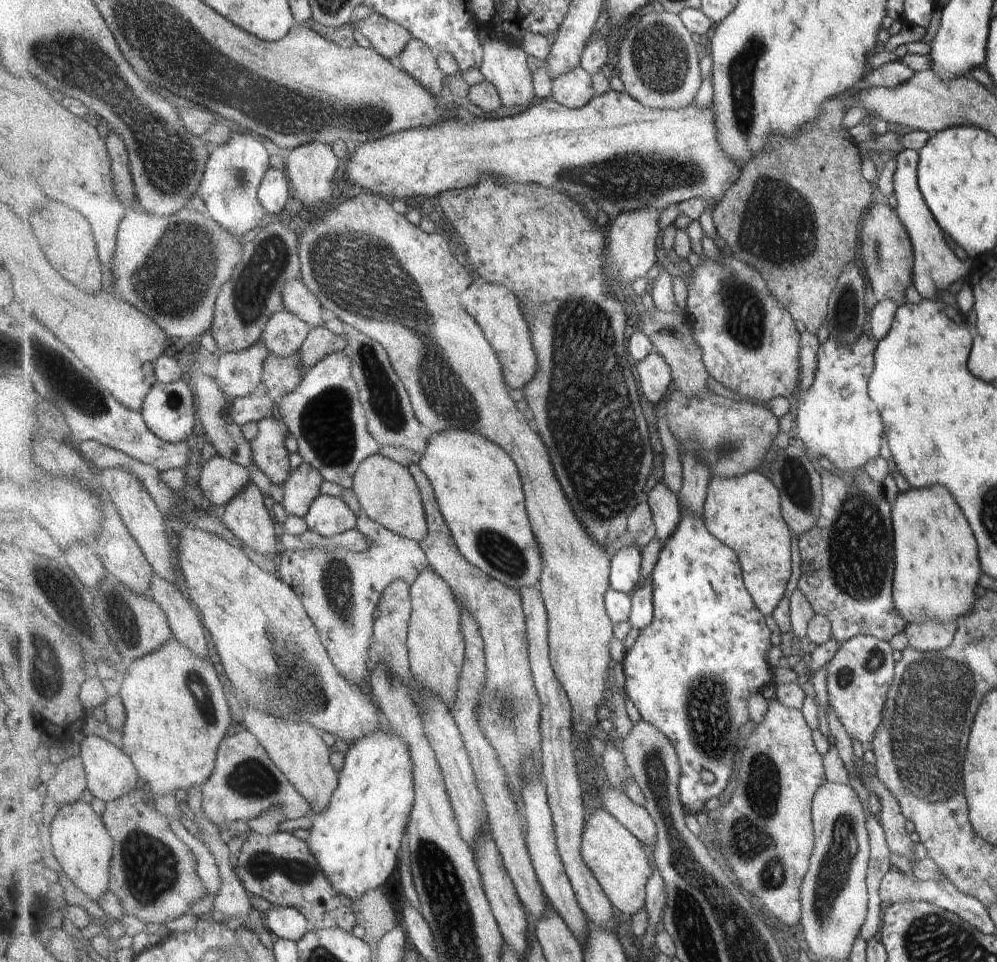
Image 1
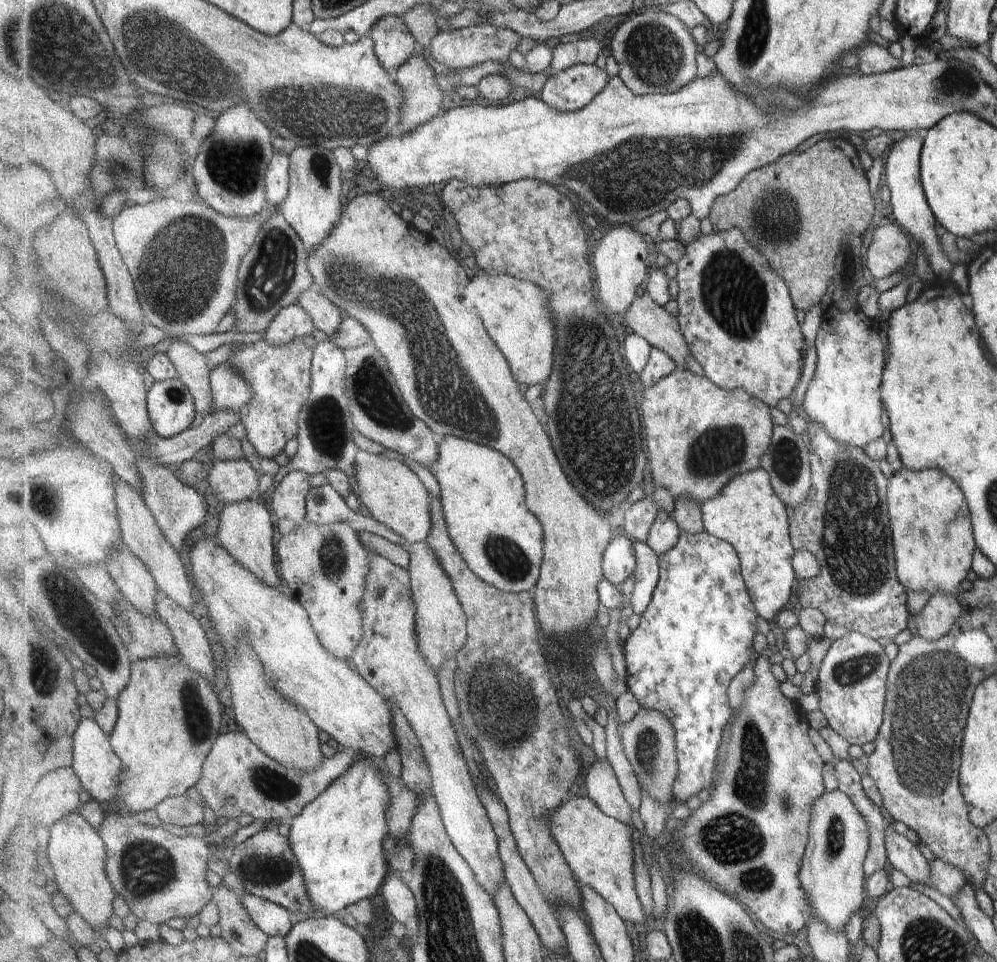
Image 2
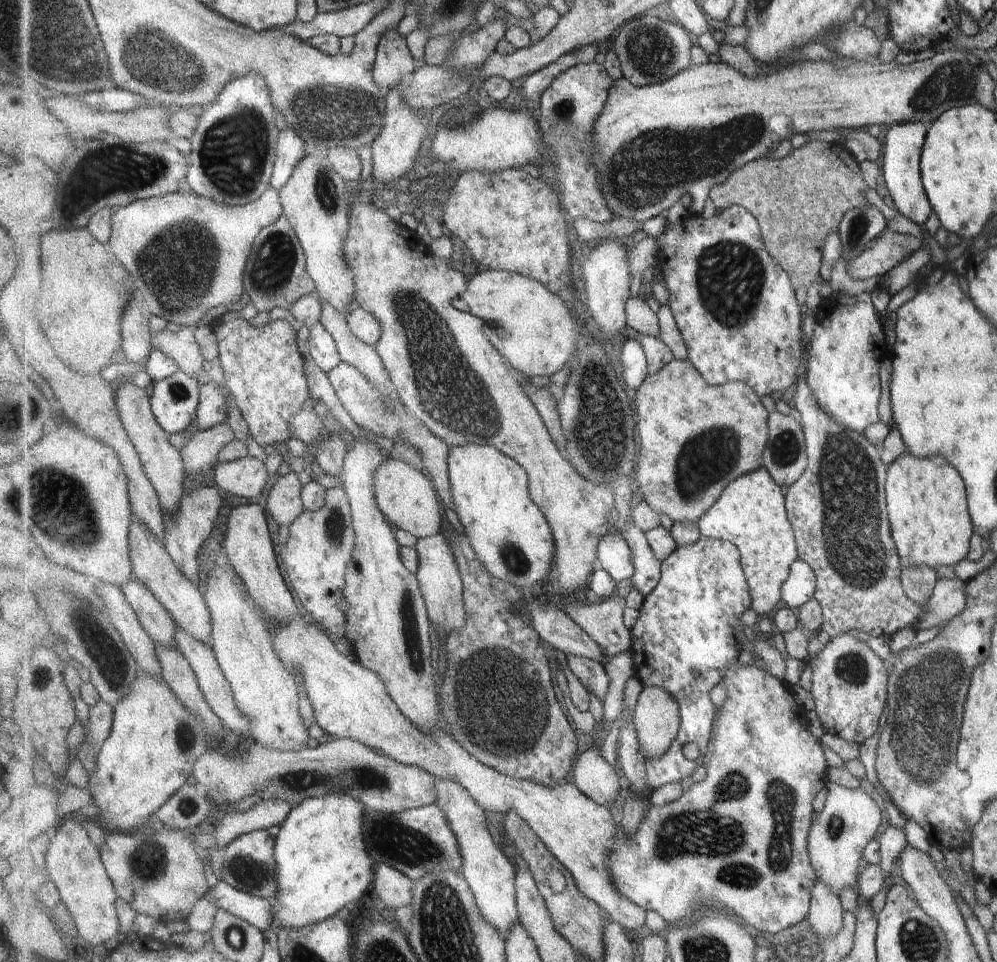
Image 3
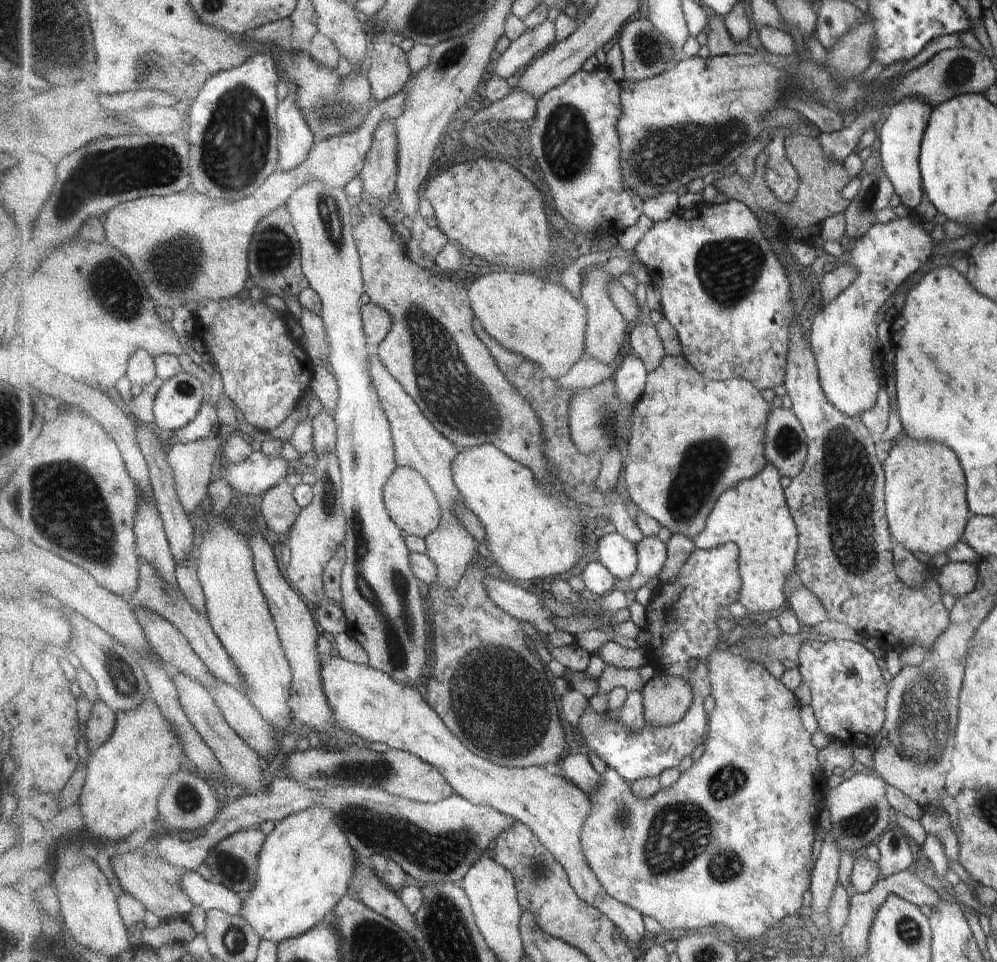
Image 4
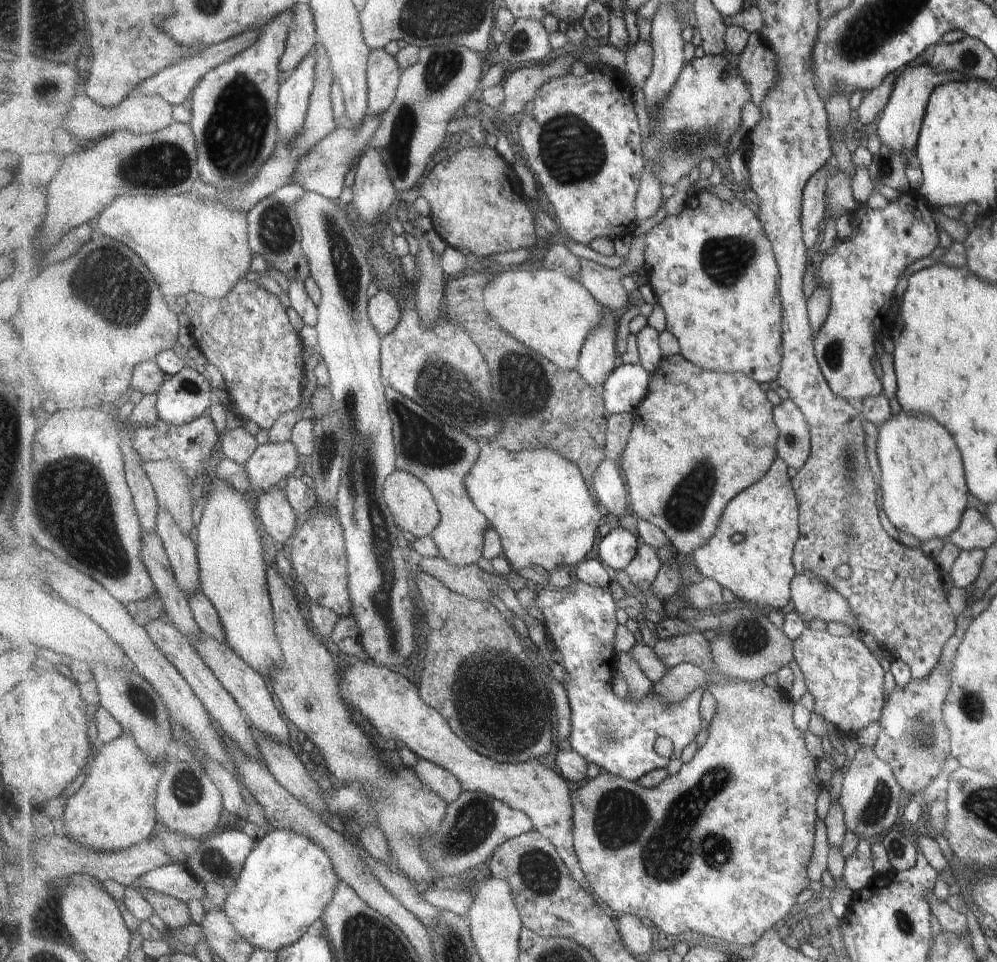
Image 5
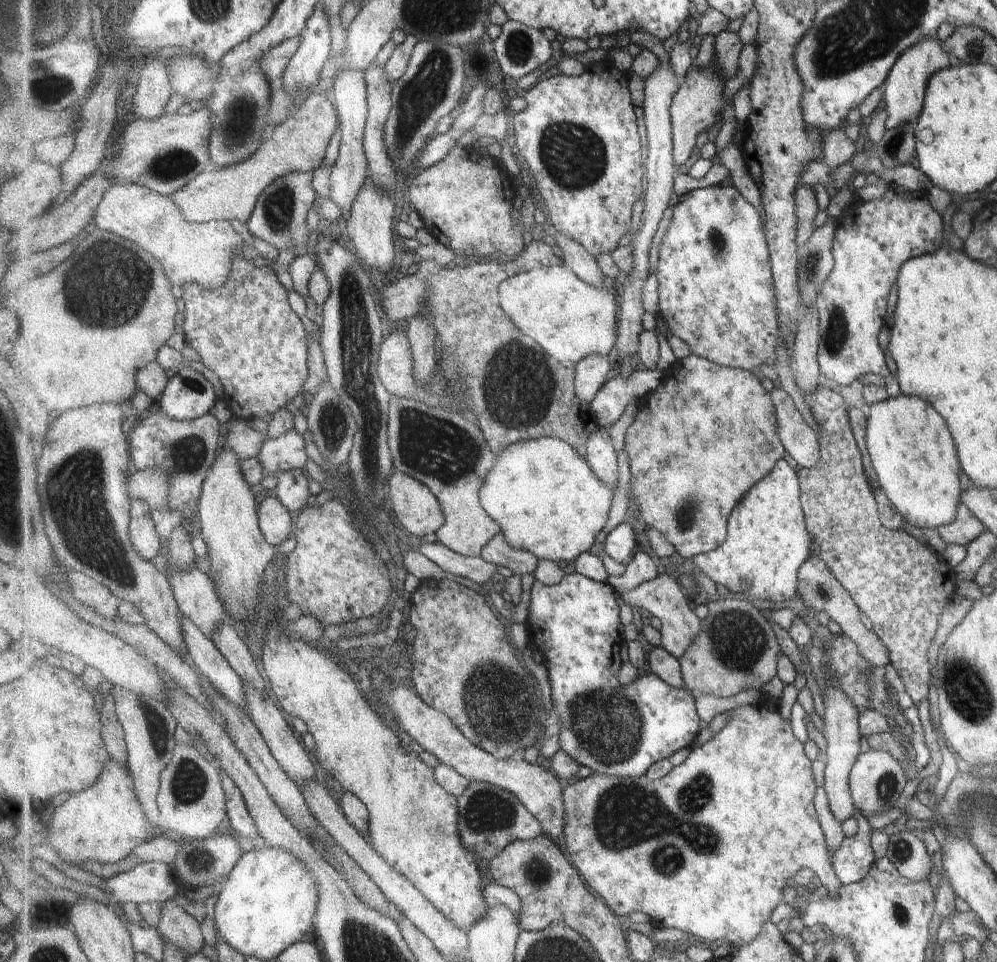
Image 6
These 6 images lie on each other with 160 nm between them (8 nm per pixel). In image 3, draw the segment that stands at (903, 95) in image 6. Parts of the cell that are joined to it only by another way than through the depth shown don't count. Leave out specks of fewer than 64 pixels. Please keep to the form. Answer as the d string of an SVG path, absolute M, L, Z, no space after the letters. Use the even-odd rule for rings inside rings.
M920 122L889 125L881 152L881 176L885 182L885 192L892 198L896 212L920 225L932 211L921 184L918 165L925 133L926 126Z

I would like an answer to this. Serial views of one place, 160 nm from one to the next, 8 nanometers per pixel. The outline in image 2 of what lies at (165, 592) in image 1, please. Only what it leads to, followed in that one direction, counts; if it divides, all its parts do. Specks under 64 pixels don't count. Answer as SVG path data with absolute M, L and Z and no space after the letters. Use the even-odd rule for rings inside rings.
M161 590L158 592L158 616L174 634L181 658L183 658L195 672L199 673L203 678L206 678L212 687L212 680L215 678L215 672L217 672L215 656L213 656L211 644L209 644L207 634L205 634L205 630L201 628L199 620L191 615L187 609L179 606L178 602L175 602L168 594L165 594Z

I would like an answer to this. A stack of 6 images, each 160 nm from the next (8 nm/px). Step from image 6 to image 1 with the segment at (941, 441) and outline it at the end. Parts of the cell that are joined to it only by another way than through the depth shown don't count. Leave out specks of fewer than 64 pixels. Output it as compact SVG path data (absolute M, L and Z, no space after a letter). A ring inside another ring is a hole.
M941 485L922 489L909 488L907 492L898 492L895 501L890 504L890 519L894 554L892 601L895 612L902 618L904 626L920 625L927 621L957 622L959 617L965 617L974 604L973 588L977 585L981 570L971 529L950 492Z

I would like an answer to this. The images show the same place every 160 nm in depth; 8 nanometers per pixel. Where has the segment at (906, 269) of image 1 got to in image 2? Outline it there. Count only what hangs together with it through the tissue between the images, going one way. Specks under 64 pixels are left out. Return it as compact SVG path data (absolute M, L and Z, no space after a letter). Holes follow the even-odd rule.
M894 223L874 227L871 241L865 252L863 265L874 279L893 276L902 269L913 253L909 241L901 229Z

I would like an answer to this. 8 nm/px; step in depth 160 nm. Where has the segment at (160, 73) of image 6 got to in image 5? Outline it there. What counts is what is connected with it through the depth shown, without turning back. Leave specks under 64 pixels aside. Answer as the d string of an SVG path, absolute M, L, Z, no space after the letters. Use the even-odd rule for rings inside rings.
M134 93L119 106L109 108L95 102L89 95L83 94L73 102L64 125L83 143L87 140L96 142L115 131L122 130L131 131L136 135L148 135L168 129L174 122L173 105L159 95L148 97Z

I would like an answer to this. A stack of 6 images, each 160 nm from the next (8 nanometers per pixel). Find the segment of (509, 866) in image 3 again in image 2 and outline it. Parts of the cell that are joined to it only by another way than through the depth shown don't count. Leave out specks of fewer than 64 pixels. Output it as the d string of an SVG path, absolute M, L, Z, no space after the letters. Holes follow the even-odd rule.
M369 550L368 553L372 562L363 606L364 637L354 652L352 664L375 690L406 714L424 748L432 774L432 791L440 806L446 831L471 865L483 888L494 898L499 885L507 883L498 835L468 769L457 731L446 709L438 676L420 653L410 571L391 562L391 559Z

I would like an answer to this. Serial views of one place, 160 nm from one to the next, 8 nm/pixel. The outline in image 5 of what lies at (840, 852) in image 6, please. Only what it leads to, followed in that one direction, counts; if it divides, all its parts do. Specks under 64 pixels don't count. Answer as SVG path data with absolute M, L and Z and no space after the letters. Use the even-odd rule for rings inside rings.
M859 837L855 850L844 860L842 879L852 892L859 892L870 884L872 871L871 840Z

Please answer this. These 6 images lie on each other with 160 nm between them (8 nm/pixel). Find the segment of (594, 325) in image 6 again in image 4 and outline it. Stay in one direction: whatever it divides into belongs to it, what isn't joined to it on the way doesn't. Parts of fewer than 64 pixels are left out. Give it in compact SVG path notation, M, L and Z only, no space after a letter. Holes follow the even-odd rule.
M507 270L487 273L473 281L468 292L474 316L493 338L510 351L542 367L554 379L565 376L586 353L588 306L578 300L555 276Z

